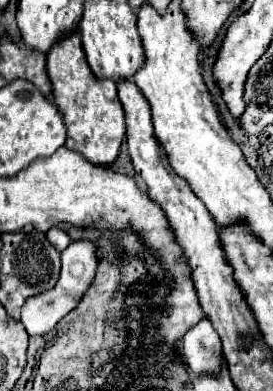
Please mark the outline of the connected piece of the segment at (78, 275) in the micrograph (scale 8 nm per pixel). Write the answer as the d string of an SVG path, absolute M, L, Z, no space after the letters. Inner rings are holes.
M72 241L64 251L62 251L62 269L60 269L60 277L54 285L54 289L40 293L36 297L30 297L26 301L26 305L22 305L22 323L28 331L28 335L42 335L52 331L58 321L62 321L82 299L84 291L88 289L88 285L92 283L94 275L96 275L96 267L98 267L98 259L96 259L96 247L90 241Z

